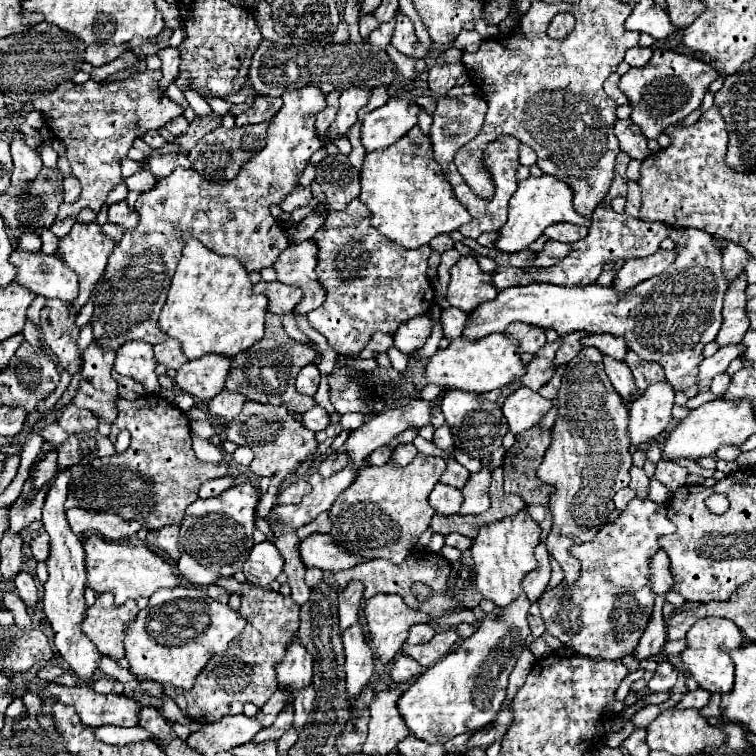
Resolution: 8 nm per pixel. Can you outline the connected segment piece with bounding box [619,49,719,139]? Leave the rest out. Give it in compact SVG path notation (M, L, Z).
M655 49L653 57L645 67L631 67L619 81L621 91L631 99L631 121L639 125L645 139L659 137L669 125L685 119L689 113L699 109L703 95L711 81L715 81L719 73L687 55L679 55L667 49Z

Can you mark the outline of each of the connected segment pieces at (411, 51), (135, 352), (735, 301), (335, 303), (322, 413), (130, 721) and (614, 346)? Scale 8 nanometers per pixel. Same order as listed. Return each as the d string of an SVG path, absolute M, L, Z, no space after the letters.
M397 11L395 15L395 31L391 45L409 57L425 57L429 53L429 49L421 47L421 43L417 41L413 21L403 11Z
M131 341L125 343L117 351L115 359L115 371L119 375L127 375L141 383L149 395L159 395L161 387L155 375L155 357L153 357L153 347L143 341Z
M745 273L739 275L737 279L731 281L727 293L725 293L725 303L723 303L723 325L715 337L715 343L719 347L735 345L741 343L745 331L749 329L749 319L745 315L745 287L747 287L747 277Z
M355 199L345 211L329 211L327 221L313 237L319 253L317 253L317 279L321 281L321 287L327 291L327 299L323 305L307 315L311 327L319 331L331 347L337 351L337 355L343 357L357 357L371 337L375 333L387 333L395 335L399 325L405 321L425 315L433 303L435 303L435 289L427 275L427 259L431 255L431 247L419 247L419 249L405 249L393 243L391 239L383 237L371 223L369 223L369 211L367 207Z
M315 405L313 409L309 409L309 411L305 411L303 415L301 415L301 423L307 427L307 429L311 429L311 431L321 431L323 427L327 427L329 425L329 415L327 415L327 411L323 409L323 407L319 407L319 405Z
M47 683L43 687L43 695L57 703L75 707L79 719L89 727L137 725L139 703L133 699L127 699L125 695L115 695L115 693L97 695L93 687L87 687L87 685L67 687L59 683Z
M593 333L581 339L581 345L591 345L597 347L599 351L603 351L603 355L609 355L617 361L623 361L625 353L627 353L627 345L623 339L615 337L615 335L605 335L605 333Z

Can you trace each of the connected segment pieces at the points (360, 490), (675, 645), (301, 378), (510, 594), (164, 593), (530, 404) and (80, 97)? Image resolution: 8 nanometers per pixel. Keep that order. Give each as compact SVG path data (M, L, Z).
M419 453L405 467L395 467L393 463L385 463L381 467L363 467L357 473L355 483L351 483L329 509L329 519L335 527L329 535L347 553L361 555L365 561L387 559L391 563L403 563L419 535L431 523L435 511L431 511L427 497L437 485L439 475L445 471L445 465L447 463L443 457Z
M685 639L676 640L676 641L668 641L665 644L663 652L660 656L678 656L680 655L681 651L687 647L687 642Z
M305 365L297 375L295 387L303 395L315 395L319 387L319 369L315 365Z
M521 511L521 515L501 519L499 523L489 523L479 531L479 535L473 539L471 557L477 573L475 587L483 599L493 601L497 607L507 607L523 593L521 583L537 563L533 557L533 549L539 543L539 535L539 525L525 511Z
M197 587L159 589L149 597L149 605L137 613L135 621L125 625L125 659L135 677L149 677L189 689L207 661L215 653L223 653L243 627L245 619L239 611L207 597Z
M521 387L505 399L501 409L509 423L509 431L513 435L519 435L521 431L535 427L551 407L553 407L553 401L541 397L531 389Z
M147 69L131 75L129 79L113 81L109 85L101 85L93 79L81 85L65 81L55 87L55 91L33 101L33 107L43 113L45 123L53 131L53 135L67 145L71 173L79 179L83 189L79 203L63 203L59 207L57 219L63 221L69 217L77 217L81 209L99 213L109 191L123 181L119 161L125 157L133 139L151 129L159 129L167 121L183 115L183 109L177 103L157 91L159 79L161 71Z

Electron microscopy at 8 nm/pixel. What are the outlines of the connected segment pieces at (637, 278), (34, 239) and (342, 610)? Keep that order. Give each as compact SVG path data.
M657 249L655 255L639 257L639 259L627 259L623 263L623 267L619 269L617 279L613 281L613 285L619 291L629 291L637 283L659 275L663 269L667 269L675 261L675 257L677 257L677 249L671 249L671 251Z
M27 233L19 239L17 247L23 251L37 251L37 249L41 249L41 237L37 233Z
M349 583L347 589L339 593L339 629L341 633L357 623L357 611L361 603L361 583Z

